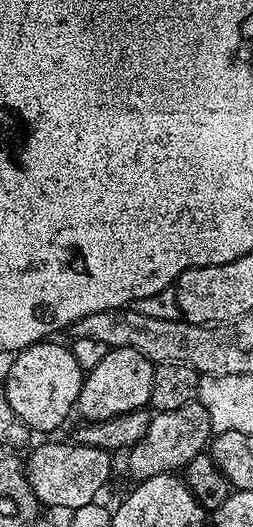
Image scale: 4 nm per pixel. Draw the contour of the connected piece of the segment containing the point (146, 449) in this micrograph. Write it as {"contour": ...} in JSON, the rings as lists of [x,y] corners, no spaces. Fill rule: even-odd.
{"contour":[[[196,401],[183,405],[183,409],[156,412],[147,433],[143,433],[141,440],[127,452],[130,477],[133,481],[140,481],[156,475],[180,472],[187,461],[191,461],[191,457],[206,450],[212,431],[207,409],[203,409],[203,405]]]}

